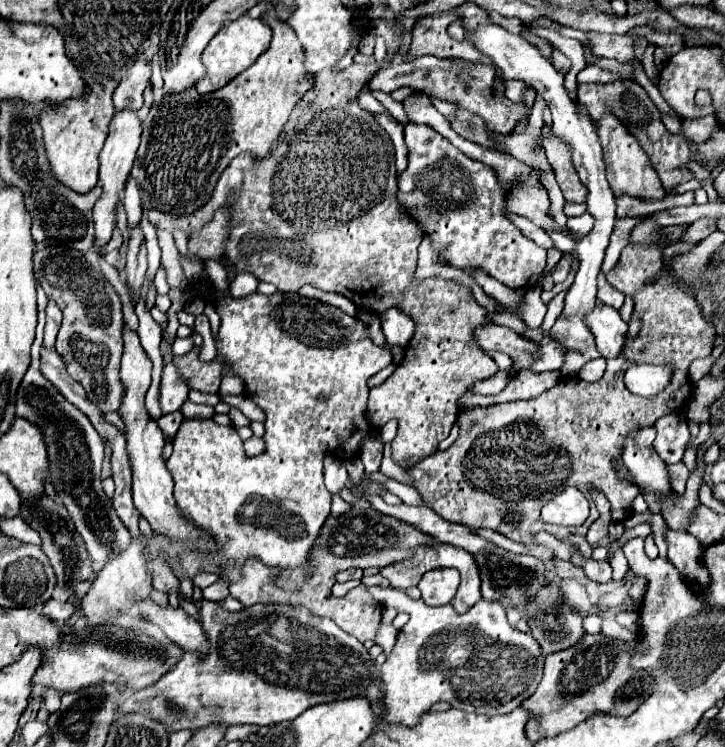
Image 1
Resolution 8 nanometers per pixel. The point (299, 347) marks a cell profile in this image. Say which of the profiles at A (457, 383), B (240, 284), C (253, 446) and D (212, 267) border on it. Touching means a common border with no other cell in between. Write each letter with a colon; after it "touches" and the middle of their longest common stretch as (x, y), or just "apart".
A: touches (368, 412)
B: touches (236, 296)
C: touches (256, 454)
D: touches (227, 280)

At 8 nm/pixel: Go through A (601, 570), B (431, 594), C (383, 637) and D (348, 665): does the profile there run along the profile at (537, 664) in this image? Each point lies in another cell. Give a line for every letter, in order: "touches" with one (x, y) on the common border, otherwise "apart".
A: apart
B: touches (433, 605)
C: touches (394, 644)
D: touches (384, 691)

